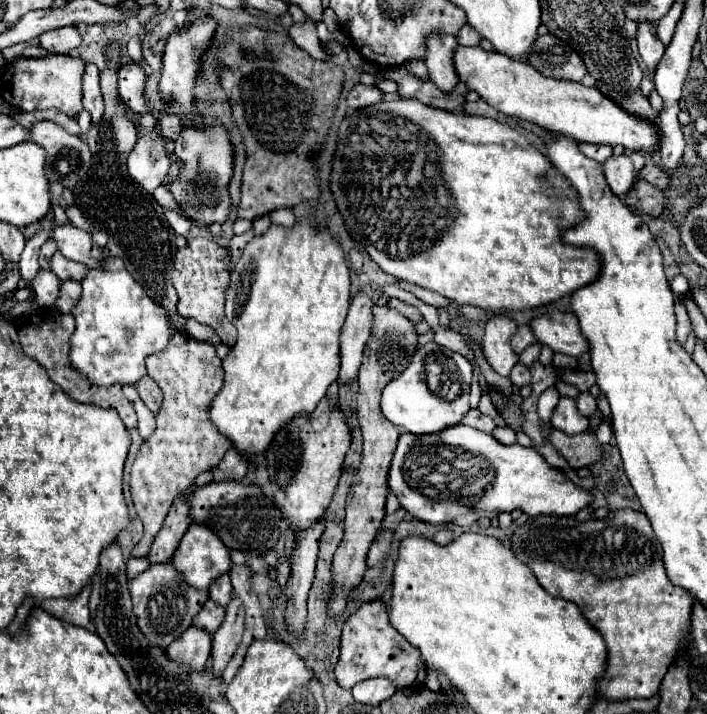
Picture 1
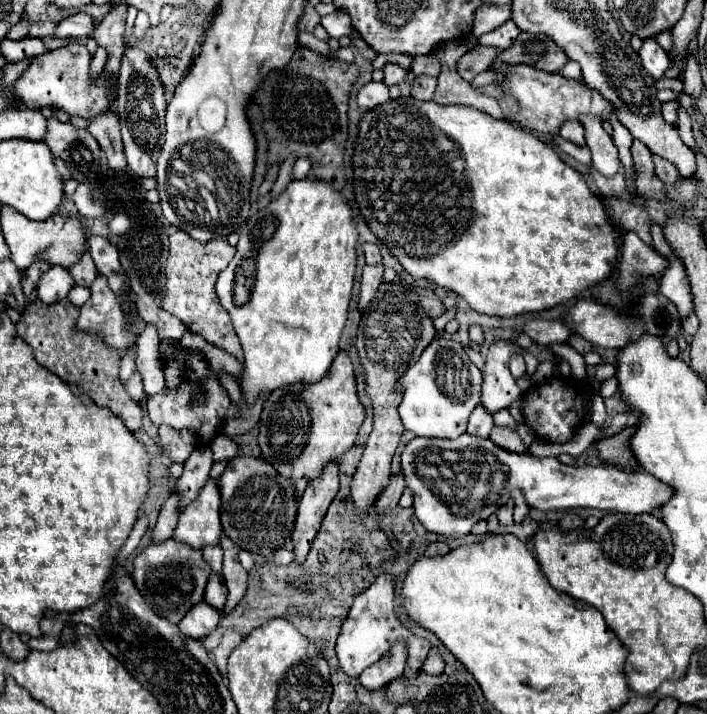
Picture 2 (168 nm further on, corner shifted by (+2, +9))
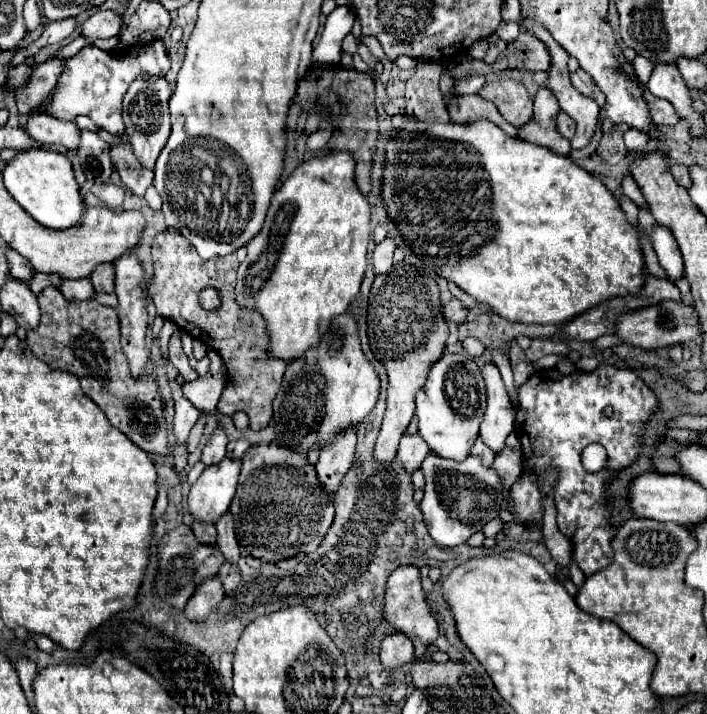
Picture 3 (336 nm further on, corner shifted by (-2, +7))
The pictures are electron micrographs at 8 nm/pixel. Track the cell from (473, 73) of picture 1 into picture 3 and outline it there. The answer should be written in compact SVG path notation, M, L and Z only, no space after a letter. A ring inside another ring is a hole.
M541 86L535 94L535 114L533 114L531 122L517 128L519 138L533 142L533 144L547 146L553 152L567 156L571 150L571 144L557 130L555 120L557 120L559 112L561 112L561 106L559 106L555 94L547 86Z

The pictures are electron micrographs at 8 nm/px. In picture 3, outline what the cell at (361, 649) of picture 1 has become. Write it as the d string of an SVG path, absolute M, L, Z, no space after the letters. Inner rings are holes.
M399 566L397 570L391 572L387 586L385 586L385 604L383 604L383 620L395 630L403 632L413 640L417 660L423 660L429 646L437 640L439 628L437 620L431 616L427 604L425 604L425 594L421 590L421 580L419 580L419 568L415 566Z

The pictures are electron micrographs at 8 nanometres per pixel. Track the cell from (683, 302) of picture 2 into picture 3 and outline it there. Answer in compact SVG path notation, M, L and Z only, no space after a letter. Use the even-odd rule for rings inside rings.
M655 226L655 234L651 236L651 242L657 252L659 264L667 272L667 280L669 282L681 280L683 278L683 258L681 258L679 246L675 238L671 236L671 232L663 226Z

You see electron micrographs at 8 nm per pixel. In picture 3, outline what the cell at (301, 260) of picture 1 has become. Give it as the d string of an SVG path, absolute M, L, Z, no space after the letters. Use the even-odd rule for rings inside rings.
M315 154L297 166L283 186L273 194L267 218L259 234L247 244L247 258L241 262L235 284L235 302L243 308L255 308L265 320L269 336L267 354L285 364L301 358L307 350L317 348L321 336L329 330L335 316L349 310L359 292L369 244L369 202L353 182L355 160L351 156Z

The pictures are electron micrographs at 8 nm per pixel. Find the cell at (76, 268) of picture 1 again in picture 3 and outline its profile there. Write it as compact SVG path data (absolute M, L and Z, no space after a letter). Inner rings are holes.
M99 264L89 276L95 292L107 292L107 294L113 292L113 286L115 286L113 278L115 278L113 264Z

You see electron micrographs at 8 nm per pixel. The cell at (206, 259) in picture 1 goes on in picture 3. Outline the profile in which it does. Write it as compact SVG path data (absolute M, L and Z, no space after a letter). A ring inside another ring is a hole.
M161 232L153 240L153 262L155 276L149 284L149 296L157 308L157 314L175 322L183 332L215 350L225 362L227 384L217 404L219 412L231 416L233 412L243 410L249 416L249 428L265 428L273 416L271 402L279 392L285 364L263 356L263 344L267 344L267 338L263 338L263 320L259 320L255 312L247 312L247 308L239 308L235 304L233 288L239 268L237 256L227 254L203 260L195 246L179 232ZM205 288L215 288L219 292L221 306L217 310L205 310L199 304L199 294Z

